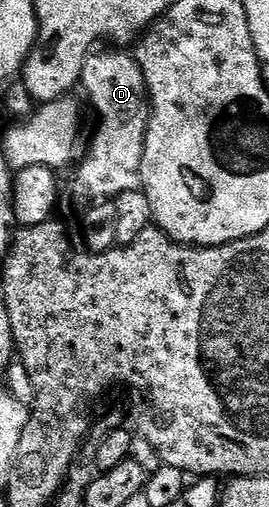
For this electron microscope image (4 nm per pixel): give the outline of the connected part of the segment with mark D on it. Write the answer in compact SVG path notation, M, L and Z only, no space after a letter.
M124 49L93 50L84 63L80 83L100 120L84 164L76 171L76 195L90 201L116 201L127 191L141 190L140 170L148 128L150 100L146 77L135 54Z

